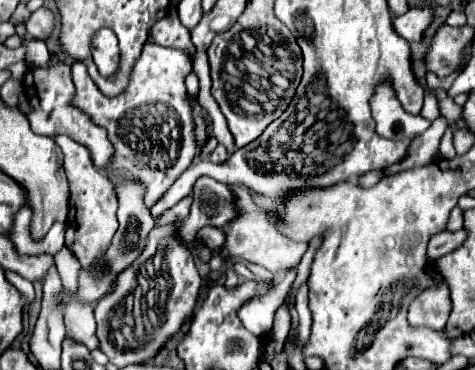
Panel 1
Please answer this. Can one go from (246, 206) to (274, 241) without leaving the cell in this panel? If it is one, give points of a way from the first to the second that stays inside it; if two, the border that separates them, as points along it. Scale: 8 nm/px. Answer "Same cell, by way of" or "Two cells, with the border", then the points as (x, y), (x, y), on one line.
Same cell, by way of (255, 226)

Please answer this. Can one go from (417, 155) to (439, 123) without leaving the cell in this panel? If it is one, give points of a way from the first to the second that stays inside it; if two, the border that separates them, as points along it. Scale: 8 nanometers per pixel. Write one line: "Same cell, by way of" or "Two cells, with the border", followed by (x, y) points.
Same cell, by way of (432, 141)

